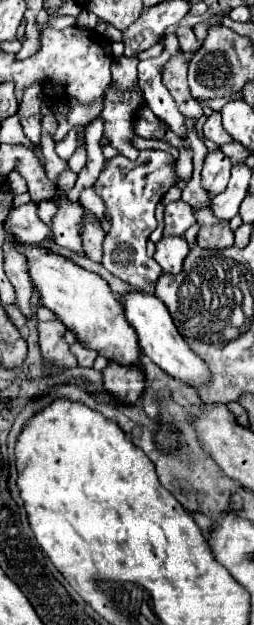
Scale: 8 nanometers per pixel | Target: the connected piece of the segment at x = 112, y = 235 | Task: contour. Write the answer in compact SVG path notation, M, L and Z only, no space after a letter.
M144 150L134 162L120 154L104 166L100 178L94 184L94 190L102 196L106 212L112 218L110 232L104 240L102 264L108 272L112 272L114 276L118 276L140 292L146 290L150 284L156 284L158 276L162 274L158 262L146 254L146 242L148 236L156 230L156 204L176 184L174 164L174 158L162 150Z

